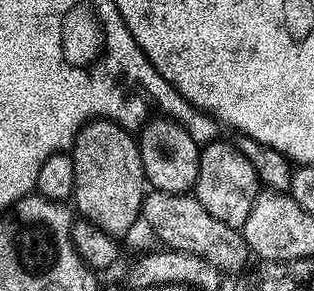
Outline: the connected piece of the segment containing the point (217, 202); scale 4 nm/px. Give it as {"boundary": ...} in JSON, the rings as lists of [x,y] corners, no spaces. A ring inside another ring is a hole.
{"boundary":[[[223,141],[206,143],[200,149],[193,197],[203,205],[205,212],[209,212],[209,216],[217,216],[221,224],[229,224],[229,228],[242,231],[253,209],[253,200],[257,200],[261,189],[259,177],[257,172],[253,172],[253,164],[241,156],[239,149],[230,141]]]}

